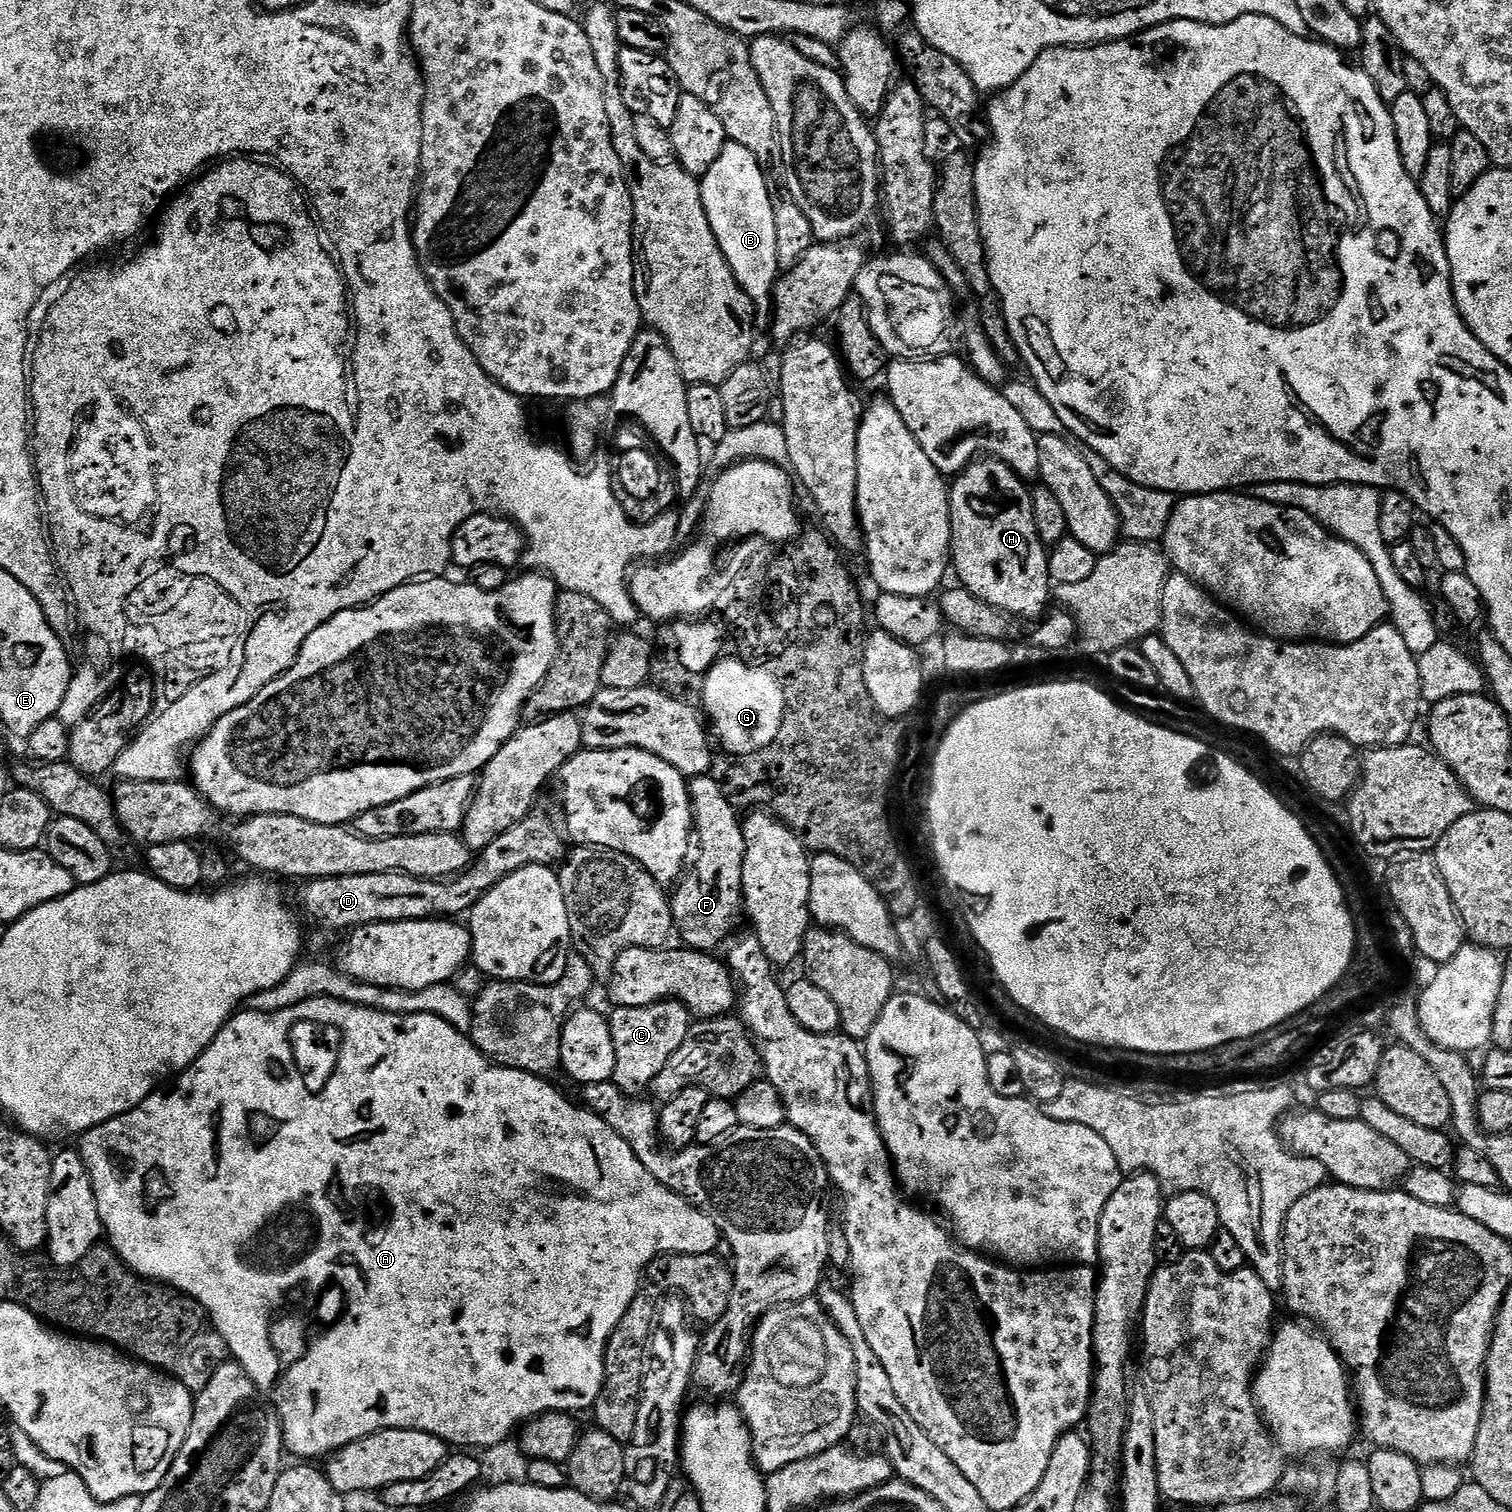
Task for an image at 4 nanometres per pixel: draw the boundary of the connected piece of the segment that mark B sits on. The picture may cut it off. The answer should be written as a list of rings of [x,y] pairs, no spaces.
[[[727,143],[718,154],[718,162],[700,180],[702,202],[710,218],[710,226],[720,243],[722,254],[734,270],[738,282],[754,302],[757,313],[773,311],[772,289],[776,287],[778,273],[778,242],[774,238],[774,210],[770,202],[765,169],[746,150],[746,146]]]

